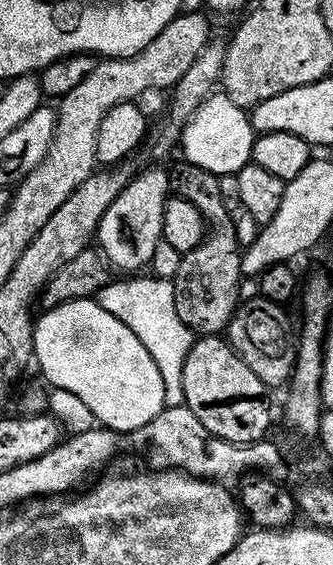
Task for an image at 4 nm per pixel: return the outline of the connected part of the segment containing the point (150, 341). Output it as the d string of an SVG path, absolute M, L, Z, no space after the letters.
M130 276L127 282L111 280L98 289L96 299L113 316L119 317L136 334L137 339L148 348L148 353L160 368L161 379L164 380L165 405L181 406L184 396L184 360L190 351L190 345L194 343L196 335L183 324L180 316L176 316L176 304L174 303L174 283L169 278L138 278L142 276Z

